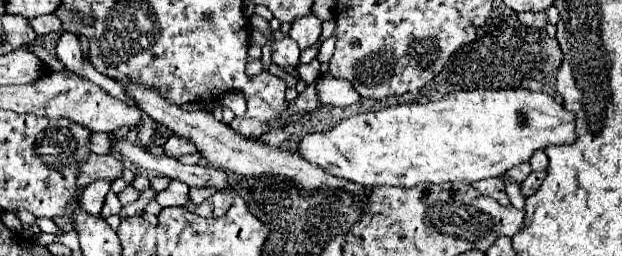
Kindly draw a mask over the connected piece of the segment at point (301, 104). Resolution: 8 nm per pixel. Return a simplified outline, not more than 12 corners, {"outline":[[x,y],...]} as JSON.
{"outline":[[316,80],[292,102],[292,112],[318,108]]}

